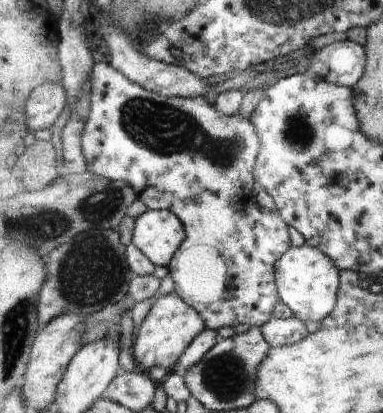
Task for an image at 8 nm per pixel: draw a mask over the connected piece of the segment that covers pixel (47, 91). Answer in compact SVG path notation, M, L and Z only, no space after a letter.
M42 84L34 90L27 105L28 123L34 136L45 134L58 123L68 107L66 91L63 84Z

